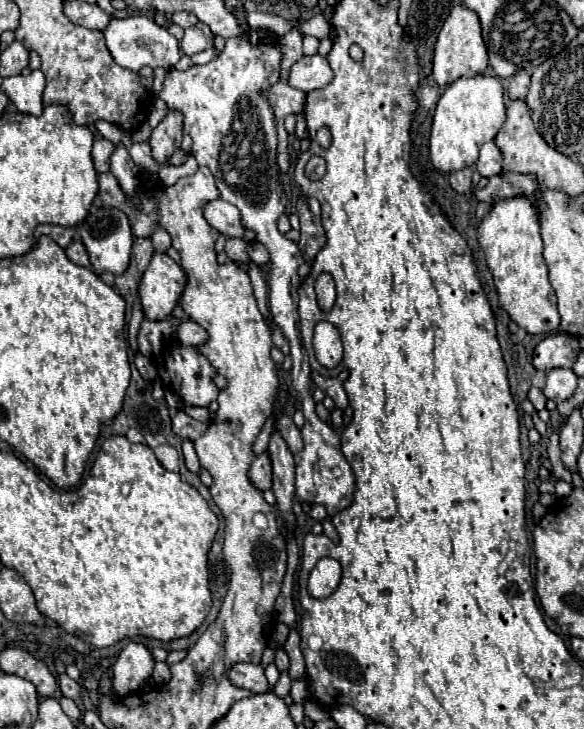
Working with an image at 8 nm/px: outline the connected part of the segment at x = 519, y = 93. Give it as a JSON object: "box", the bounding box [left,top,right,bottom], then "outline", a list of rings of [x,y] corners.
{"box":[507,70,529,100],"outline":[[[525,70],[517,72],[511,82],[509,82],[509,88],[507,88],[507,98],[509,100],[525,100],[527,96],[527,90],[529,90],[529,74]]]}

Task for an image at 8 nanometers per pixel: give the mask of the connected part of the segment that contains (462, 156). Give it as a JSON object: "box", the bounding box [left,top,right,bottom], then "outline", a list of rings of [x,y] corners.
{"box":[431,76,505,172],"outline":[[[495,76],[459,78],[439,98],[431,124],[431,162],[439,172],[455,172],[465,166],[475,166],[481,144],[493,140],[505,122],[503,88]]]}

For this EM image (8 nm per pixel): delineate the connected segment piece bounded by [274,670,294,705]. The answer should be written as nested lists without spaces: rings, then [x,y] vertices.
[[[288,670],[280,674],[280,678],[275,685],[274,692],[277,696],[283,698],[287,705],[291,705],[294,701],[289,695],[292,680],[289,677]]]

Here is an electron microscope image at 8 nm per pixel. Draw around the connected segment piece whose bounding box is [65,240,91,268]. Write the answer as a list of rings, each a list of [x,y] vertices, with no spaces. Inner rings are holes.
[[[75,240],[73,244],[69,244],[69,248],[65,248],[65,252],[67,252],[67,256],[69,256],[69,260],[71,260],[71,262],[75,262],[75,264],[79,264],[79,266],[85,266],[85,268],[89,268],[89,266],[91,266],[91,262],[89,262],[89,256],[87,256],[87,250],[85,250],[83,242]]]

